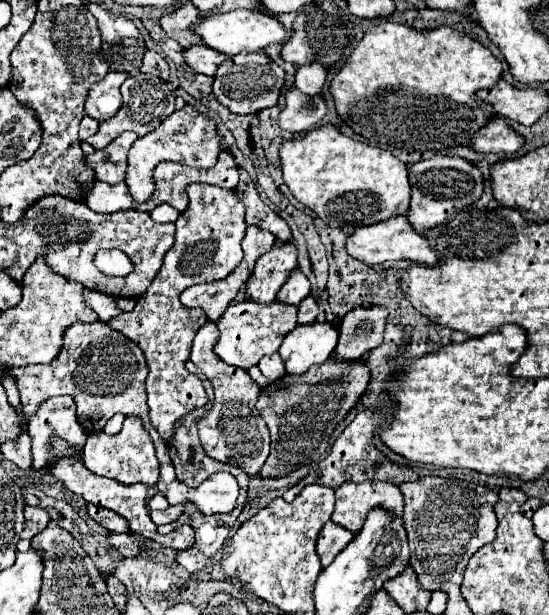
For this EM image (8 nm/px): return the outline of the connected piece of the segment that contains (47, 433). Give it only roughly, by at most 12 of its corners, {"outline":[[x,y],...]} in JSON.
{"outline":[[54,397],[28,421],[32,469],[56,463],[50,437],[82,453],[88,439],[70,397]]}

